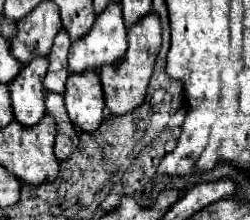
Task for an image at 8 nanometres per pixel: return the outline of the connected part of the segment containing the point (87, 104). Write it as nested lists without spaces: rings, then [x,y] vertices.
[[[96,71],[70,75],[66,81],[66,111],[70,121],[82,131],[94,131],[102,123],[104,89]]]

